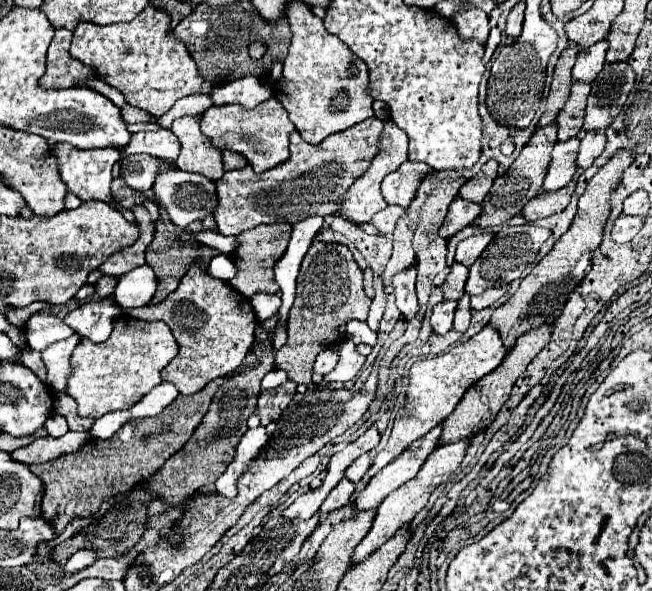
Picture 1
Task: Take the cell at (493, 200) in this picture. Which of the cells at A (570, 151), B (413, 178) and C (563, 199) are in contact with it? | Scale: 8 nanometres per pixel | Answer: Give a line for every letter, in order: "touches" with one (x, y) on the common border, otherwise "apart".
A: touches (548, 166)
B: apart
C: touches (530, 200)

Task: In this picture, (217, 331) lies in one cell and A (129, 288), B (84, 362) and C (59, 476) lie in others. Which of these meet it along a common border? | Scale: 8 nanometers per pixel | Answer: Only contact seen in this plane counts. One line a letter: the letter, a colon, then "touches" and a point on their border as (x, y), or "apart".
A: touches (137, 307)
B: touches (170, 331)
C: touches (203, 387)

